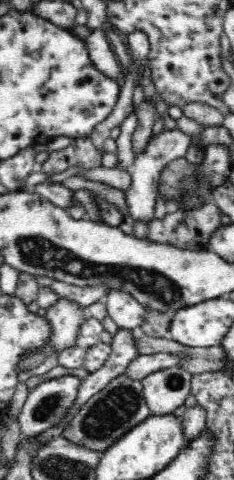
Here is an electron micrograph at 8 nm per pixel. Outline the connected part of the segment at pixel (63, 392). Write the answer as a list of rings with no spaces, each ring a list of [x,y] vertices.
[[[71,375],[48,379],[29,395],[18,417],[23,436],[34,437],[57,424],[73,404],[81,380]]]

